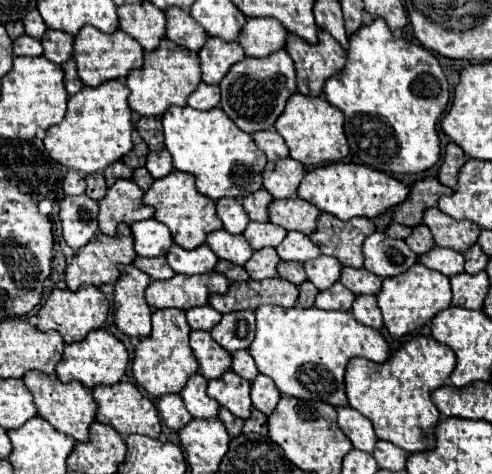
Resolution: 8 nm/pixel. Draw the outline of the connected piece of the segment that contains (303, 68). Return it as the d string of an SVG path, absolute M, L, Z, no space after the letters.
M319 28L317 44L309 44L297 34L287 34L285 50L295 62L297 90L307 96L319 96L329 74L343 68L343 48L327 30Z

